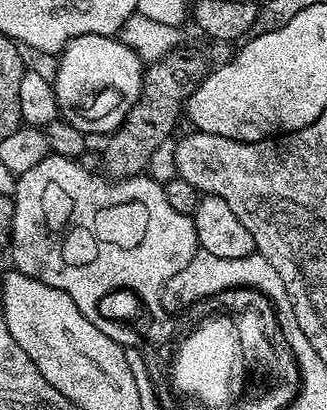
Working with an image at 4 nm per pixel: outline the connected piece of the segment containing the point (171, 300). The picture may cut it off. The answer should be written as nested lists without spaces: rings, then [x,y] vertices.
[[[202,250],[195,253],[193,262],[185,266],[185,270],[173,274],[169,282],[163,287],[162,311],[179,312],[190,309],[191,305],[208,298],[214,298],[220,292],[226,292],[232,288],[253,288],[262,296],[271,299],[271,303],[279,306],[285,300],[283,279],[277,274],[277,270],[269,260],[261,255],[246,256],[245,258],[216,258]]]

